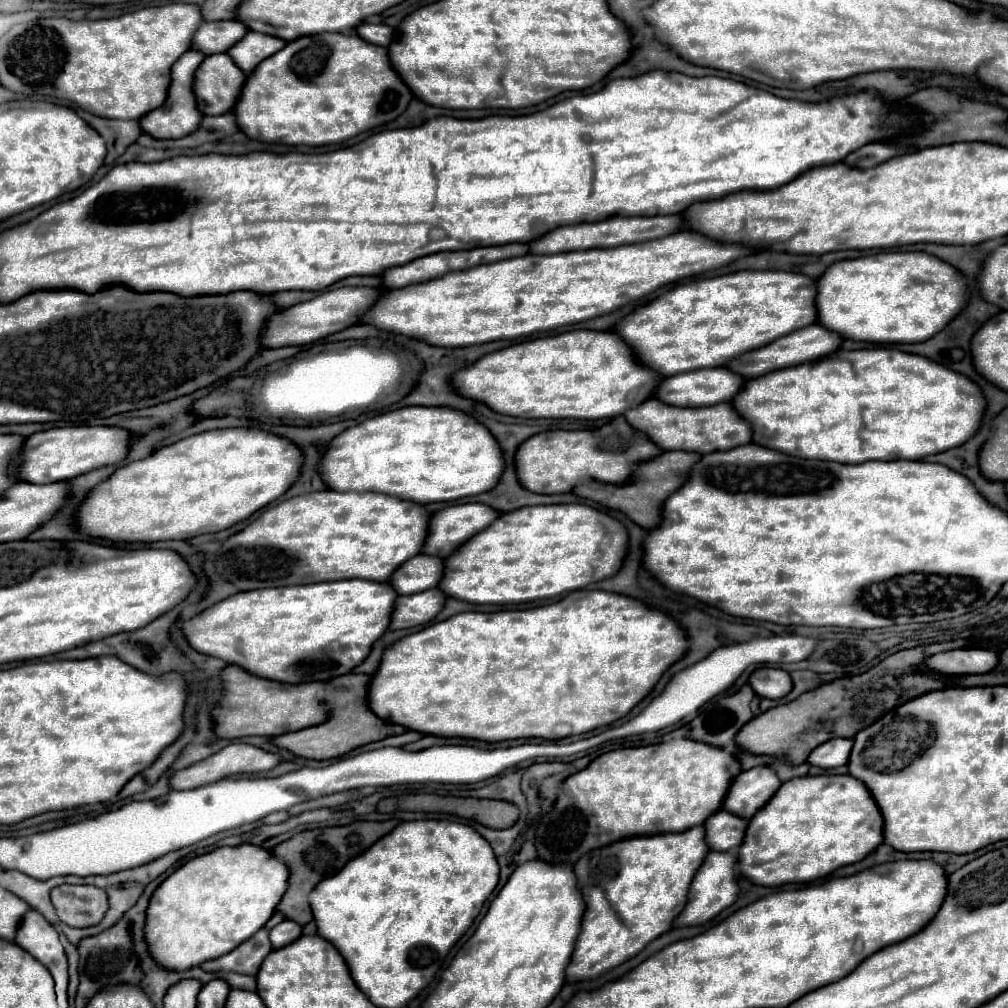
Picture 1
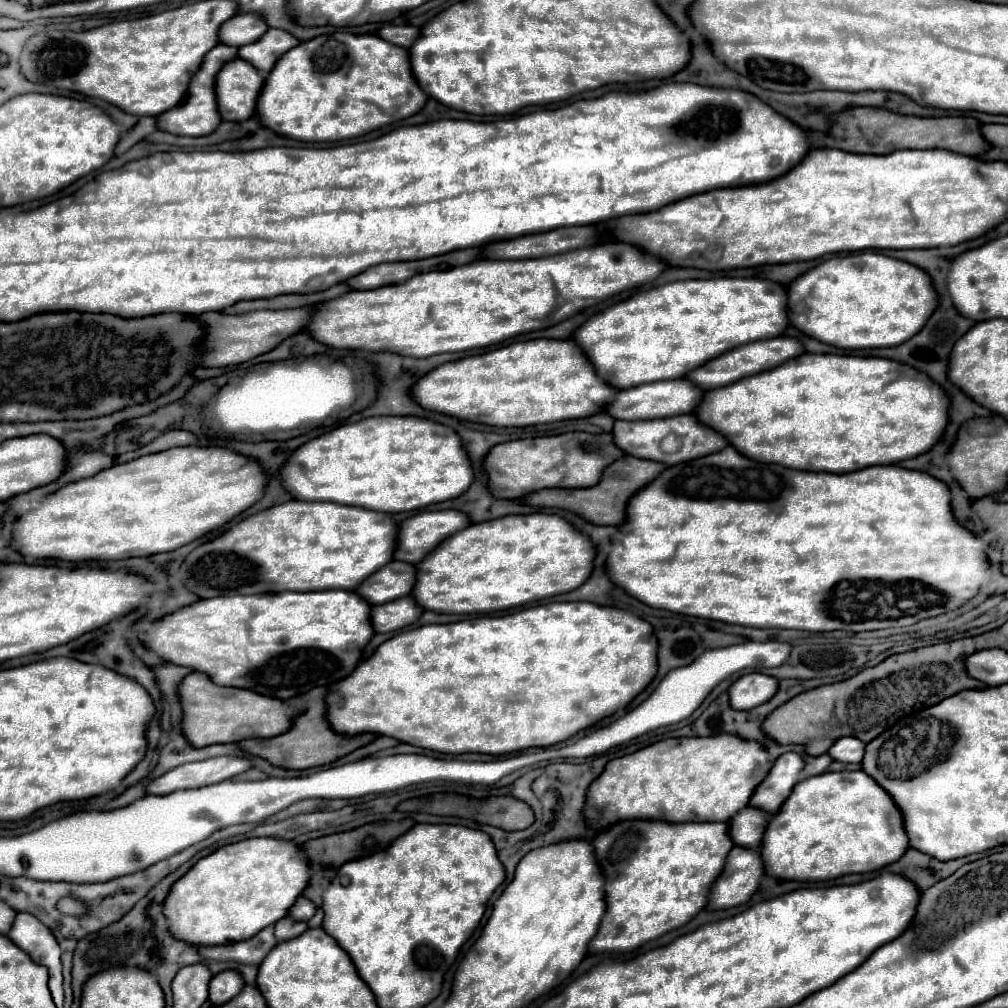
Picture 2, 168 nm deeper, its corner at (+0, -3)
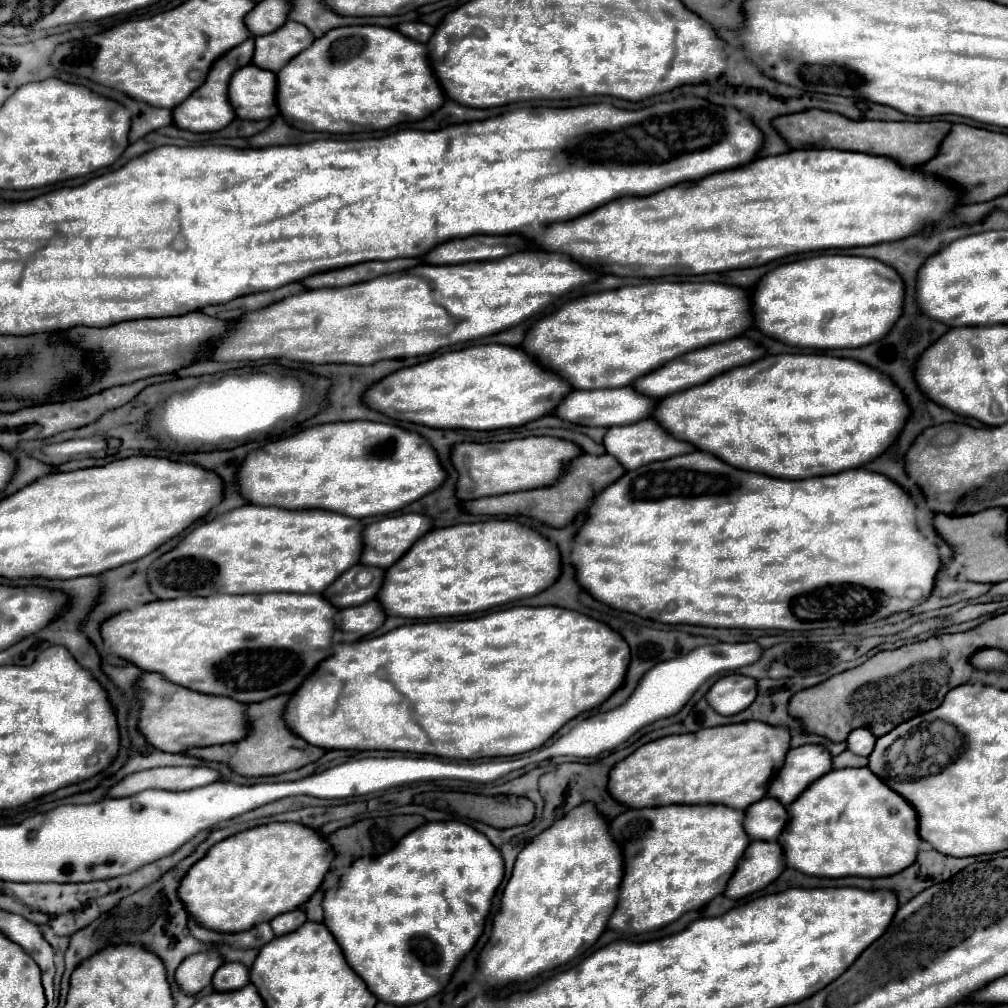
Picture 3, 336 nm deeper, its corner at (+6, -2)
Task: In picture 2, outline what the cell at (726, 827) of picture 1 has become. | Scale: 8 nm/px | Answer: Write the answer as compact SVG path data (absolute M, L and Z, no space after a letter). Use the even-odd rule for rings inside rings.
M748 805L730 821L730 835L736 845L746 849L758 849L762 845L768 821L770 813Z

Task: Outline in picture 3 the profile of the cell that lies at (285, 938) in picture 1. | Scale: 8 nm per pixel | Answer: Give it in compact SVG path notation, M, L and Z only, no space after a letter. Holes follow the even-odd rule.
M292 910L292 912L286 912L286 914L280 914L276 916L270 926L274 930L276 936L284 936L288 932L294 932L296 928L300 928L300 924L306 922L306 914L302 910Z

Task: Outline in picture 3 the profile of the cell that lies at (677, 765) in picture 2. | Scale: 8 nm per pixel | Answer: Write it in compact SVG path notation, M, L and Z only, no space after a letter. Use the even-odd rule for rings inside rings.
M760 722L664 736L620 760L608 774L608 792L616 802L628 808L720 804L744 810L748 804L766 796L770 780L776 776L788 752L788 740L788 728L772 728Z

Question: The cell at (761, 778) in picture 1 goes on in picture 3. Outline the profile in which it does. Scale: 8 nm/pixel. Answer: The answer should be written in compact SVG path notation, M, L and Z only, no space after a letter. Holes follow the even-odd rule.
M806 744L792 748L788 750L784 766L778 770L776 778L772 778L766 796L776 798L780 804L788 806L808 784L812 784L828 770L832 770L832 756L824 746Z

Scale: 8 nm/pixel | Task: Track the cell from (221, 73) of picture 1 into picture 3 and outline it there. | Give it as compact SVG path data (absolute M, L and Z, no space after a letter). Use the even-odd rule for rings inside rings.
M254 64L238 68L228 82L228 98L238 118L242 120L264 120L276 116L272 104L274 72L256 68Z

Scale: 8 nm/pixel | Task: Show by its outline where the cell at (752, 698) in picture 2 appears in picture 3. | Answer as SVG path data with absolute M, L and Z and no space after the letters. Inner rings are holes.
M730 674L730 676L720 678L708 690L706 700L716 712L724 716L732 716L748 708L756 700L756 694L758 694L758 680Z

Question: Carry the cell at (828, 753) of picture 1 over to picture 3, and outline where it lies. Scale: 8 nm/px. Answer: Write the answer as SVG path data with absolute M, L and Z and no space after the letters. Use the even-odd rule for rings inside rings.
M858 728L856 732L850 732L848 740L846 740L846 750L850 750L852 754L858 754L858 756L868 756L874 748L874 742L876 738L866 730L866 728Z

